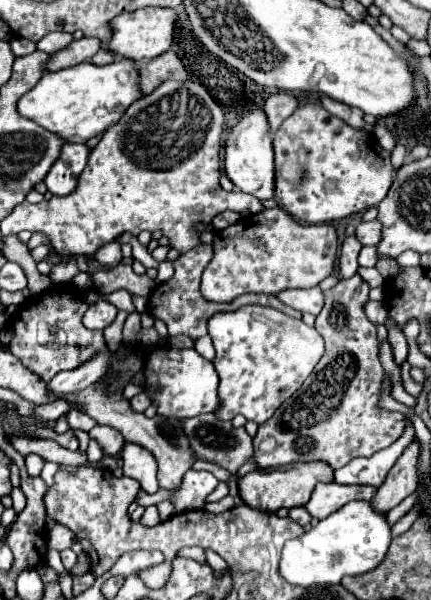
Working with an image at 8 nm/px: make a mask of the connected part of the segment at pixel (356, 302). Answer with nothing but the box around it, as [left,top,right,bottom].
[253,276,405,470]

